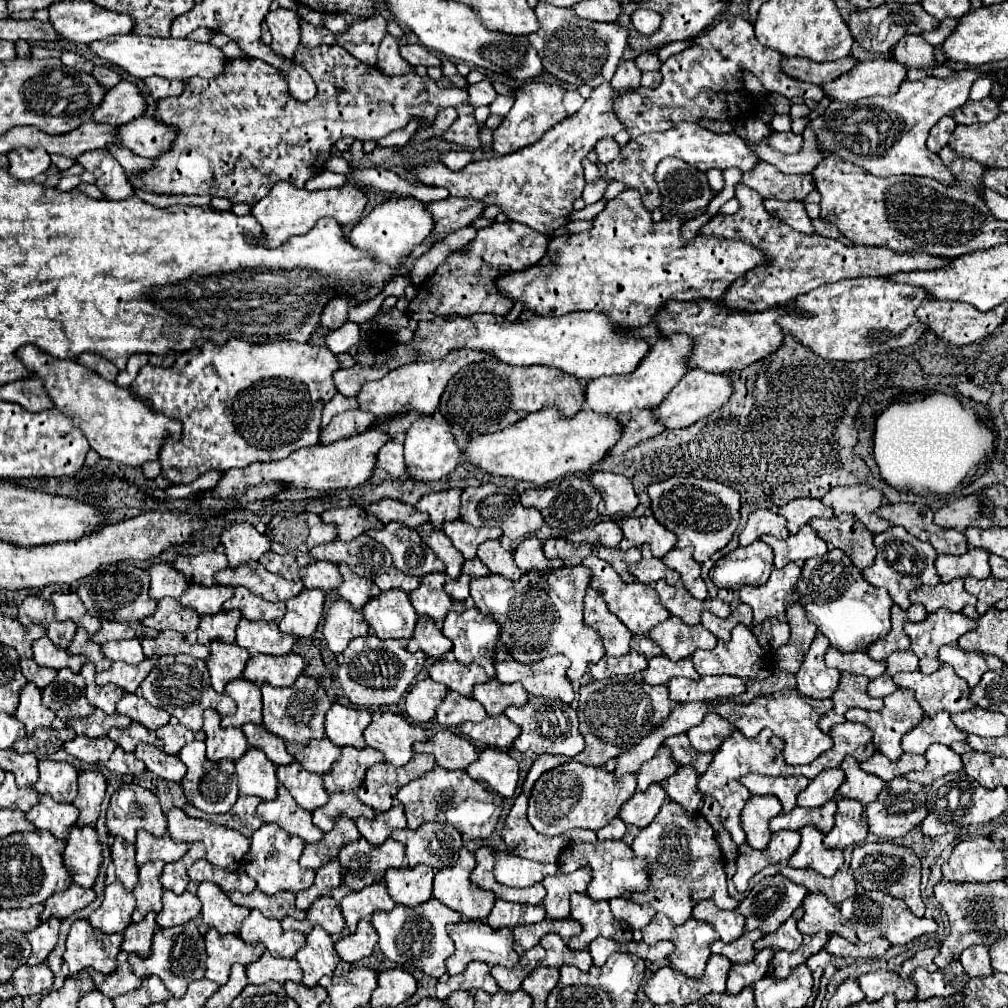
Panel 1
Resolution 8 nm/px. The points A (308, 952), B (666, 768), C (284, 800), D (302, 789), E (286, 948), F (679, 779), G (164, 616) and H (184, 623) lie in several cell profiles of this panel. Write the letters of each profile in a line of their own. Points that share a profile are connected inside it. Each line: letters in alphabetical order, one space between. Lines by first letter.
A
B
C
D
E
F
G H

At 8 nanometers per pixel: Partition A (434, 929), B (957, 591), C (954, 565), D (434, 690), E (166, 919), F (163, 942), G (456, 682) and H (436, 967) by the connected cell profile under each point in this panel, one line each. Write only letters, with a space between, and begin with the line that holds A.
A H
B
C
D
E
F
G

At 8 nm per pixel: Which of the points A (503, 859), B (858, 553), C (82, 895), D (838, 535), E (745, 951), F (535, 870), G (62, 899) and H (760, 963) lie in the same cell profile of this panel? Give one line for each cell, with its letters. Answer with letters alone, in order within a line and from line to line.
A F
B D
C G
E
H

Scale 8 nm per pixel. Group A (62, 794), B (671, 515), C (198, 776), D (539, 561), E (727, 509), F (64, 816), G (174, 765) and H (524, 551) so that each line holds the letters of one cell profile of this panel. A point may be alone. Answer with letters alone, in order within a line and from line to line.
A
B E
C
D H
F
G

